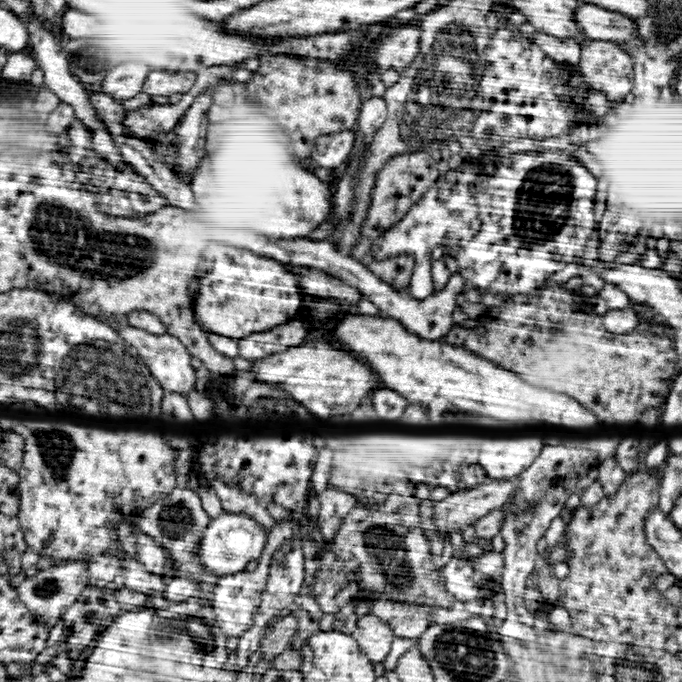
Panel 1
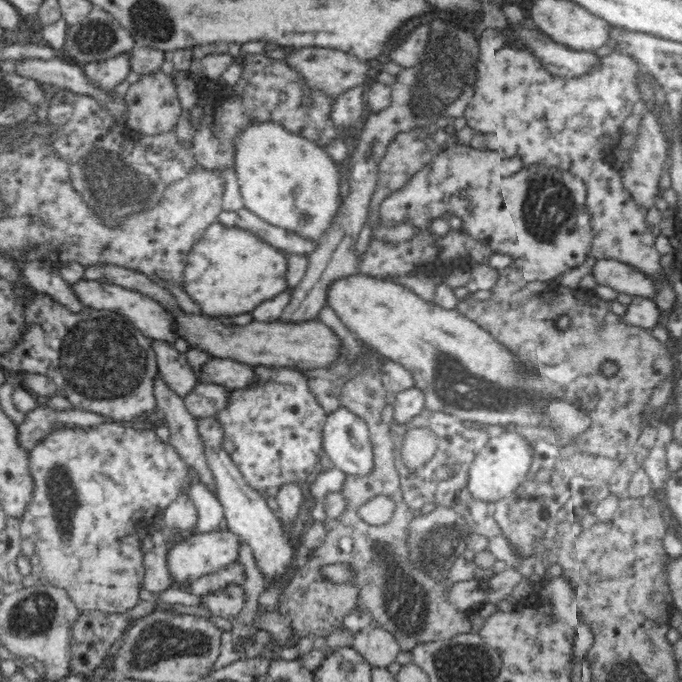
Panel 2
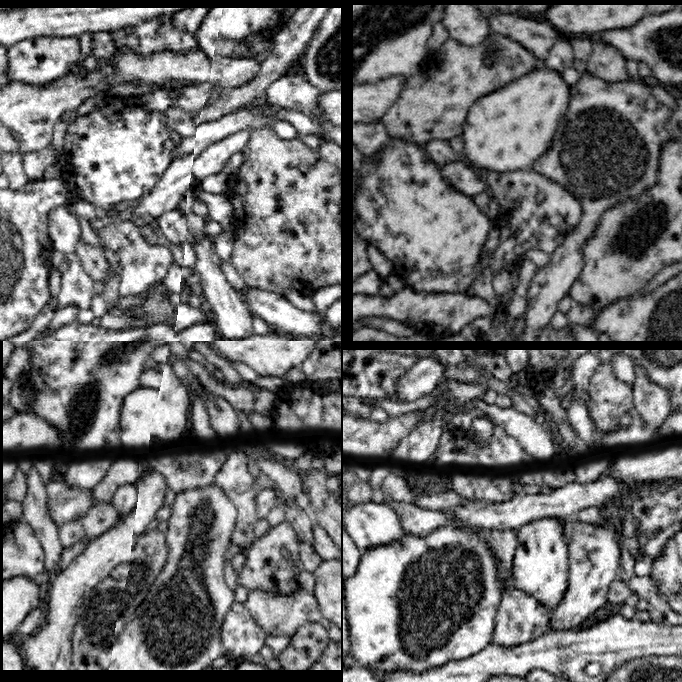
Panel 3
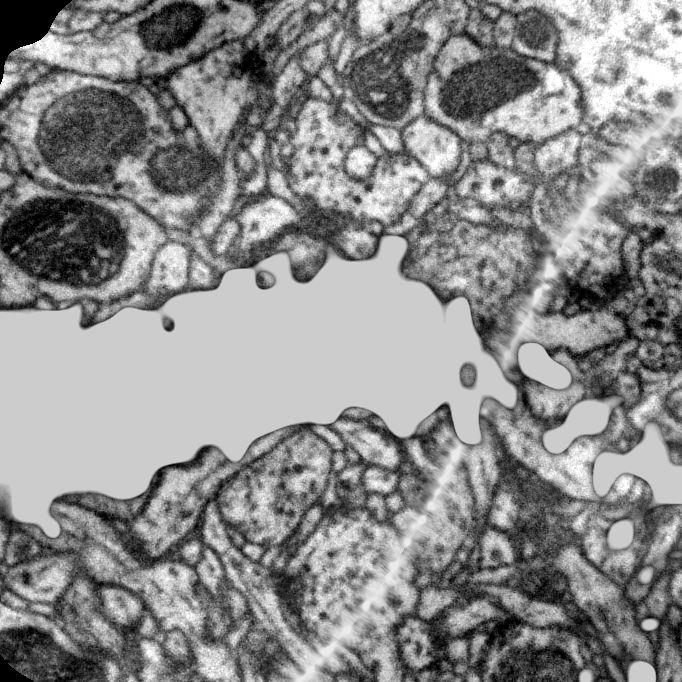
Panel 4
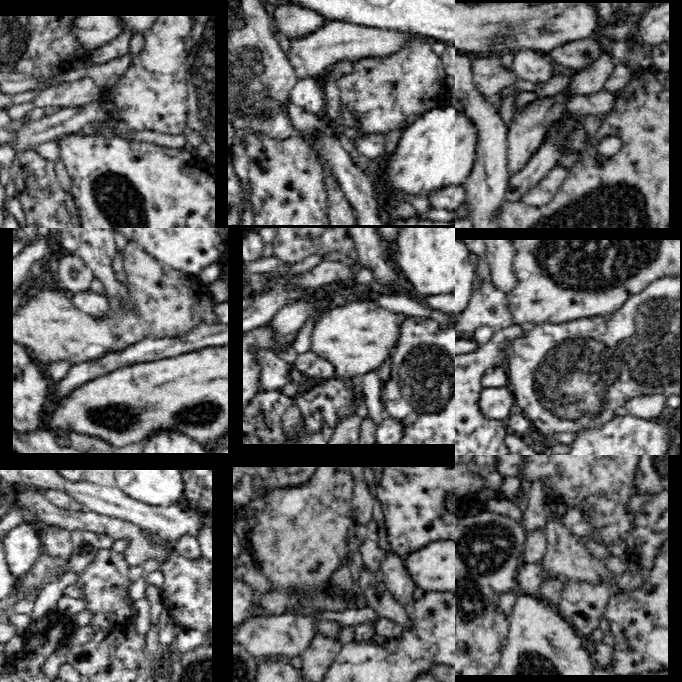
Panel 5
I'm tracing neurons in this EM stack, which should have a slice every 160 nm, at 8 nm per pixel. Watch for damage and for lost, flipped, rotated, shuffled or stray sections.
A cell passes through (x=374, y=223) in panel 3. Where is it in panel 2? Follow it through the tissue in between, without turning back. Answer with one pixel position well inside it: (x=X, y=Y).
(x=229, y=271)

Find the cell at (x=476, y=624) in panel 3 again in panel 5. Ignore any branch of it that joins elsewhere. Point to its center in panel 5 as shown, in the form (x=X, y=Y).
(x=367, y=678)

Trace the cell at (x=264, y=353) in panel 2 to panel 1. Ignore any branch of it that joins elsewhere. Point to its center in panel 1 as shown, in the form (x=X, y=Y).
(x=329, y=381)

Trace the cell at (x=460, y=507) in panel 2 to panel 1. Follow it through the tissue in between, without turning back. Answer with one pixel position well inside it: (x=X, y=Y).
(x=456, y=467)

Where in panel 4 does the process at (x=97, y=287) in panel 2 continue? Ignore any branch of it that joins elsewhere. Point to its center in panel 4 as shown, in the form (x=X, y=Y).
(x=299, y=268)

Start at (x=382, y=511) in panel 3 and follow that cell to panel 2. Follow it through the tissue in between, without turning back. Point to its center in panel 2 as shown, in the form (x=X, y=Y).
(x=200, y=554)

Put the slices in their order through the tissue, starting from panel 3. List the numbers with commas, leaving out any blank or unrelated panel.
3, 4, 5, 1, 2

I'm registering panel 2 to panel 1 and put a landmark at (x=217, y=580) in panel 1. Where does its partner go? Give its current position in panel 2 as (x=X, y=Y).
(x=215, y=578)

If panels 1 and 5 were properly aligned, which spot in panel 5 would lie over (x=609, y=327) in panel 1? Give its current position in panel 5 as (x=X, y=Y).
(x=83, y=304)

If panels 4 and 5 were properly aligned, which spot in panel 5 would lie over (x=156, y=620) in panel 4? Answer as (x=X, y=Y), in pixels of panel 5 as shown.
(x=282, y=19)

